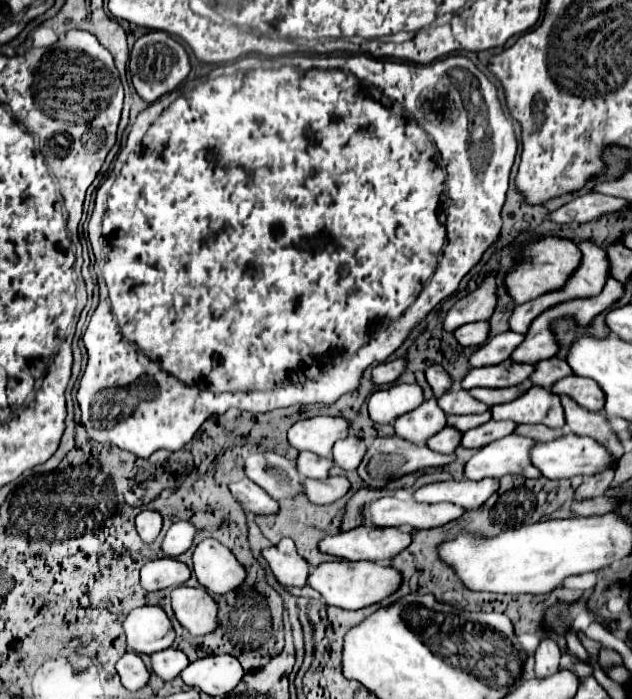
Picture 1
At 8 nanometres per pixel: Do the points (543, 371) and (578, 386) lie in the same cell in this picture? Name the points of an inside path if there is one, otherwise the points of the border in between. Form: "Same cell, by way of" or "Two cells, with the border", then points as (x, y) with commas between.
Two cells, with the border (552, 390), (552, 386), (555, 385), (557, 381), (560, 381), (565, 377), (570, 377), (574, 374)

